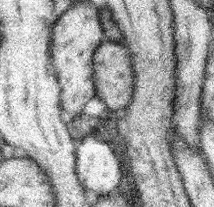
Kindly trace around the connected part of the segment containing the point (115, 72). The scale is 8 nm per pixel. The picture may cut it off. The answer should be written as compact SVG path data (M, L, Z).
M101 42L91 58L94 95L106 105L107 115L118 115L132 92L131 56L120 42Z

